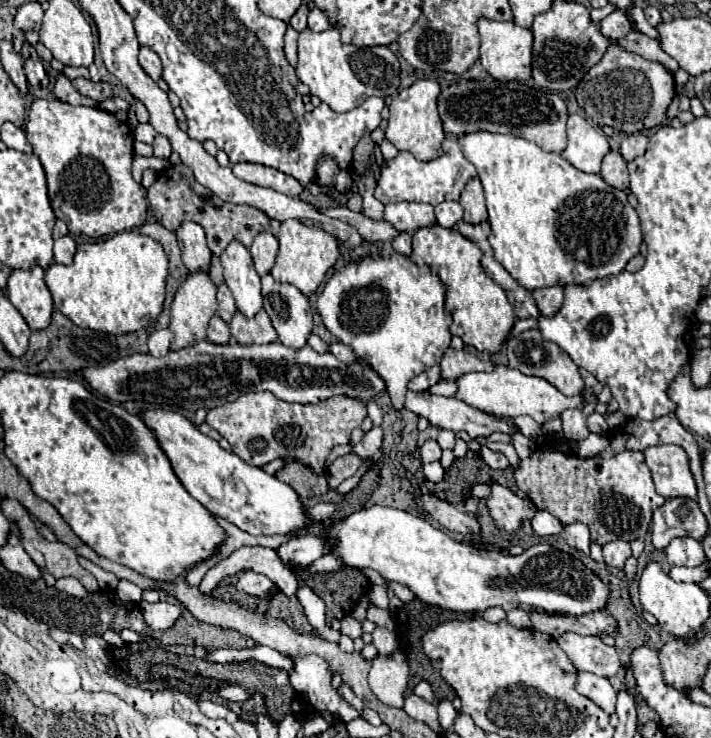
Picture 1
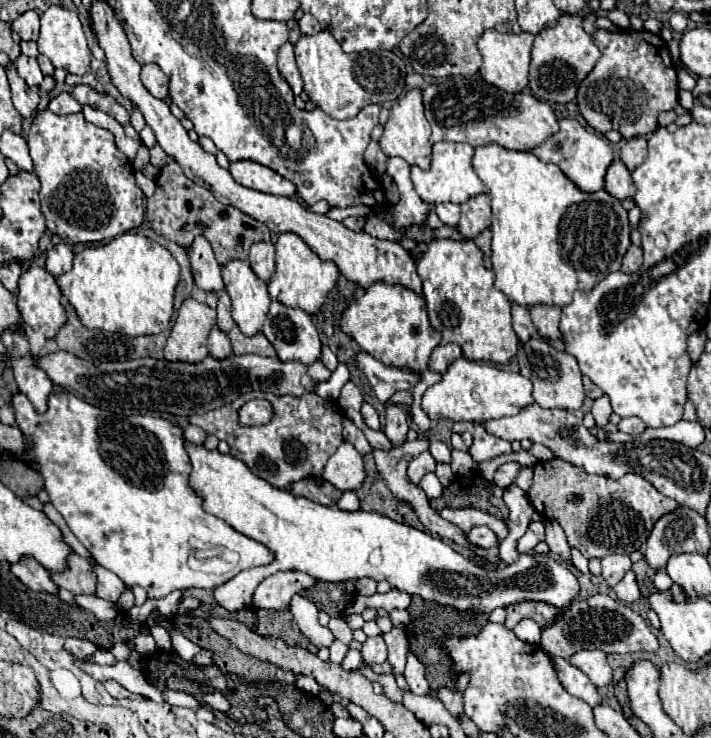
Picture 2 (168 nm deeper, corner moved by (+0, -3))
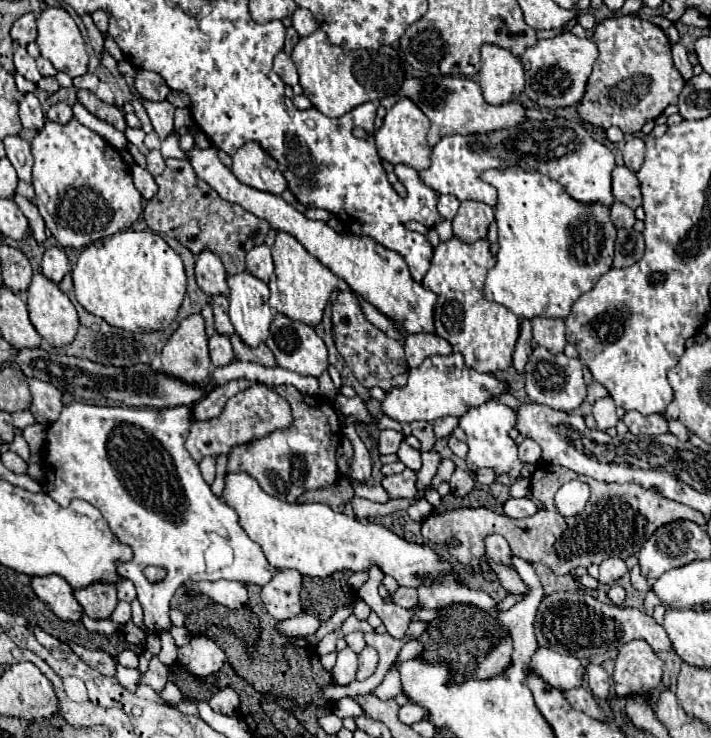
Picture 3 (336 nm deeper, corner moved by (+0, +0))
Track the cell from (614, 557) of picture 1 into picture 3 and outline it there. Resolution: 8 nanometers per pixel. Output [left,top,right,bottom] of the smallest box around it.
[599,557,627,585]

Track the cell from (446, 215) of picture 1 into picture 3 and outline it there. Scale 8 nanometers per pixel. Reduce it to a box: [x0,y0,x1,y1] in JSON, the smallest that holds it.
[437,195,459,221]

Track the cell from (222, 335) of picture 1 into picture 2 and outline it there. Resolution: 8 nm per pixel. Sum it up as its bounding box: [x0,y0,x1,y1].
[209,326,233,360]

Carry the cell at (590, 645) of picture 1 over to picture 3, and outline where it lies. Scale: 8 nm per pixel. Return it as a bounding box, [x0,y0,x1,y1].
[585,663,609,699]

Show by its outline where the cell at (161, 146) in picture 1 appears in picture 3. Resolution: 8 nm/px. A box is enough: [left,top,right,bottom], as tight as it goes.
[147,151,165,177]

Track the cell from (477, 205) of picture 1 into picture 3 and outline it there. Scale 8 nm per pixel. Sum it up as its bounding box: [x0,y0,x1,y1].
[453,201,493,243]

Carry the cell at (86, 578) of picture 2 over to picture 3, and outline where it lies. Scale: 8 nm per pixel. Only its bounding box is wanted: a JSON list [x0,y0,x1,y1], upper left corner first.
[73,583,117,619]

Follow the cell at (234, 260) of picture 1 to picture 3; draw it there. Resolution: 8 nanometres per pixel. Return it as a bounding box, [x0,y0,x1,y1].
[229,271,275,347]

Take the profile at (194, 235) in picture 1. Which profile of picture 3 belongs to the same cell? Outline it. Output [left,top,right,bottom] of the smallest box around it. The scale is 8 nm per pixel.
[195,251,227,297]

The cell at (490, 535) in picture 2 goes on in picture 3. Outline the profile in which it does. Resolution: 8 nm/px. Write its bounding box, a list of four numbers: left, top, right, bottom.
[483,533,511,563]

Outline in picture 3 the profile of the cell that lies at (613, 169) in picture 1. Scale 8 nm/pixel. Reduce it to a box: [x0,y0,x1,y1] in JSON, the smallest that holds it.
[613,165,641,209]

